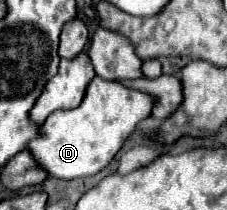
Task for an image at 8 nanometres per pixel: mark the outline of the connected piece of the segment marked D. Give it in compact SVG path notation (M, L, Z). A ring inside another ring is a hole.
M94 75L78 107L52 113L42 125L40 135L28 143L28 151L40 169L56 179L80 179L102 171L120 151L122 143L136 129L138 121L150 115L154 99L140 91L130 91L120 83L104 81Z

